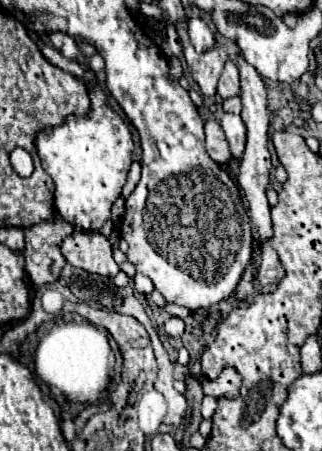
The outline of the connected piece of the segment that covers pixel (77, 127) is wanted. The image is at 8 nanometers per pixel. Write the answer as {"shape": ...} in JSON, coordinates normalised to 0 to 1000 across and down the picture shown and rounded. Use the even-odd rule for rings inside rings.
{"shape":[[[261,151],[261,186],[273,191],[280,244],[261,257],[217,253],[186,279],[143,279],[112,297],[112,337],[130,373],[174,408],[168,452],[186,479],[248,510],[311,510],[342,483],[342,461],[379,426],[391,386],[410,364],[410,288],[342,235],[329,204],[311,195],[298,164]]]}

